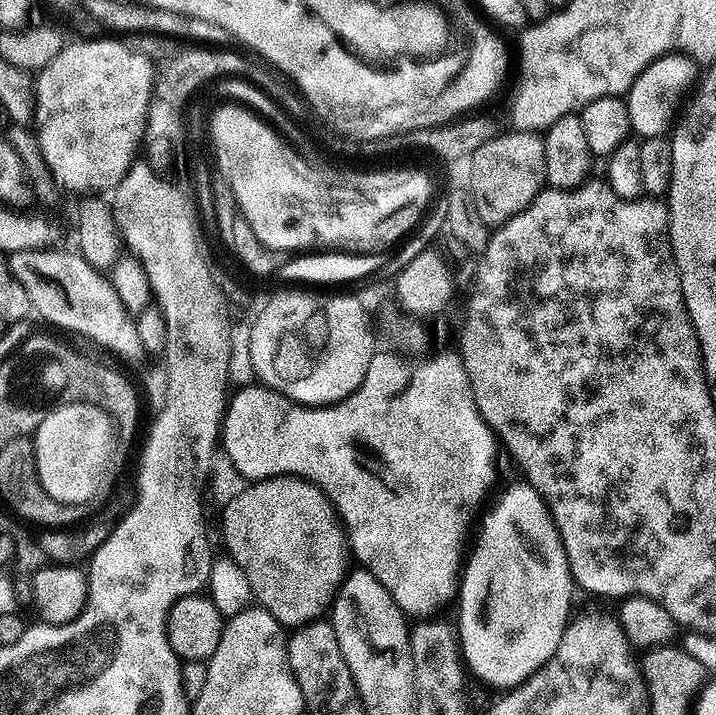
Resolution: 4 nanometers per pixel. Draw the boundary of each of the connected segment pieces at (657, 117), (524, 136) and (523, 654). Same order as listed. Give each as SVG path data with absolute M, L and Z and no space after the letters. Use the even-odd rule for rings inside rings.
M669 54L658 57L654 63L646 66L644 73L633 82L626 94L632 132L637 137L664 136L673 127L685 99L684 91L697 83L696 65L697 61L687 54Z
M508 130L505 136L496 134L492 140L479 146L477 152L470 157L470 163L471 179L479 181L474 192L482 194L482 198L475 202L480 205L483 220L489 226L505 224L526 210L526 206L530 206L530 202L534 202L537 194L546 187L546 150L540 132Z
M519 483L510 485L496 501L493 499L487 505L488 513L486 508L479 517L480 533L477 534L476 541L475 536L471 541L458 581L458 635L462 659L471 675L473 672L482 683L489 684L492 688L502 688L500 690L512 690L512 676L516 676L512 668L520 668L520 672L524 672L524 676L520 676L522 685L537 675L532 668L538 673L547 668L574 616L572 567L560 531L556 528L544 499L532 489L531 484Z

